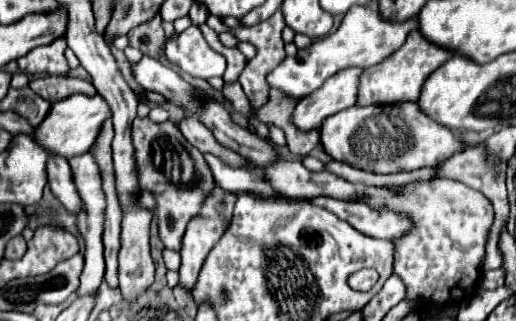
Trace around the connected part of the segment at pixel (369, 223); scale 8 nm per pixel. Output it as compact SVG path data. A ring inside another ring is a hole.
M314 197L308 203L332 211L334 215L342 217L342 221L350 223L356 231L374 239L394 239L410 229L410 221L406 217L390 211L372 211L364 203L350 203L332 197Z

